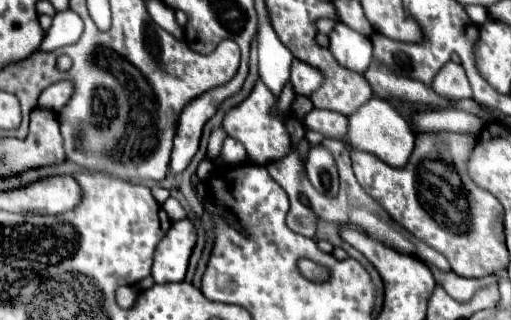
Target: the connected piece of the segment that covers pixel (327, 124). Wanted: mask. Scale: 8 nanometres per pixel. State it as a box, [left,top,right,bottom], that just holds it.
[303,110,347,138]

